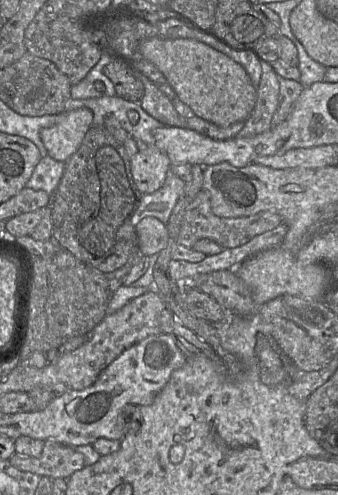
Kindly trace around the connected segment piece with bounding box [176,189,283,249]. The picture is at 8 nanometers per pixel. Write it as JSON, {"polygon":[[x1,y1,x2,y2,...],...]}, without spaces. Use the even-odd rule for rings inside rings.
{"polygon":[[199,191,188,206,180,226,176,243,191,248,200,239,208,239,224,249,235,248,246,244,255,236,273,230,279,226,283,218,272,211,262,211,252,216,224,218,215,215,211,209,209,194]]}

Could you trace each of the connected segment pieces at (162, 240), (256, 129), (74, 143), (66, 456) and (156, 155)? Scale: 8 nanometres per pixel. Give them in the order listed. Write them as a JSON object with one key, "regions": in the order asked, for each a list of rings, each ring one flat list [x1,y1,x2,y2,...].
{"regions":[[[145,217,136,225,139,252,147,258,157,256,169,243,166,224,156,217]],[[261,59,262,74,257,87,256,104,244,121,244,129,236,137,261,134,272,127,272,119,278,108,280,81,272,64]],[[80,108,54,115,58,115,57,123,42,129,40,138,48,156,66,162,79,149,90,129,93,112,88,108]],[[43,440,44,447,39,457,30,457,14,453,9,461,19,470,39,476,68,479,75,471,85,466,82,453,66,444,55,440]],[[155,146,138,151,130,160,134,183,142,194,161,188,172,165,168,155]]]}

